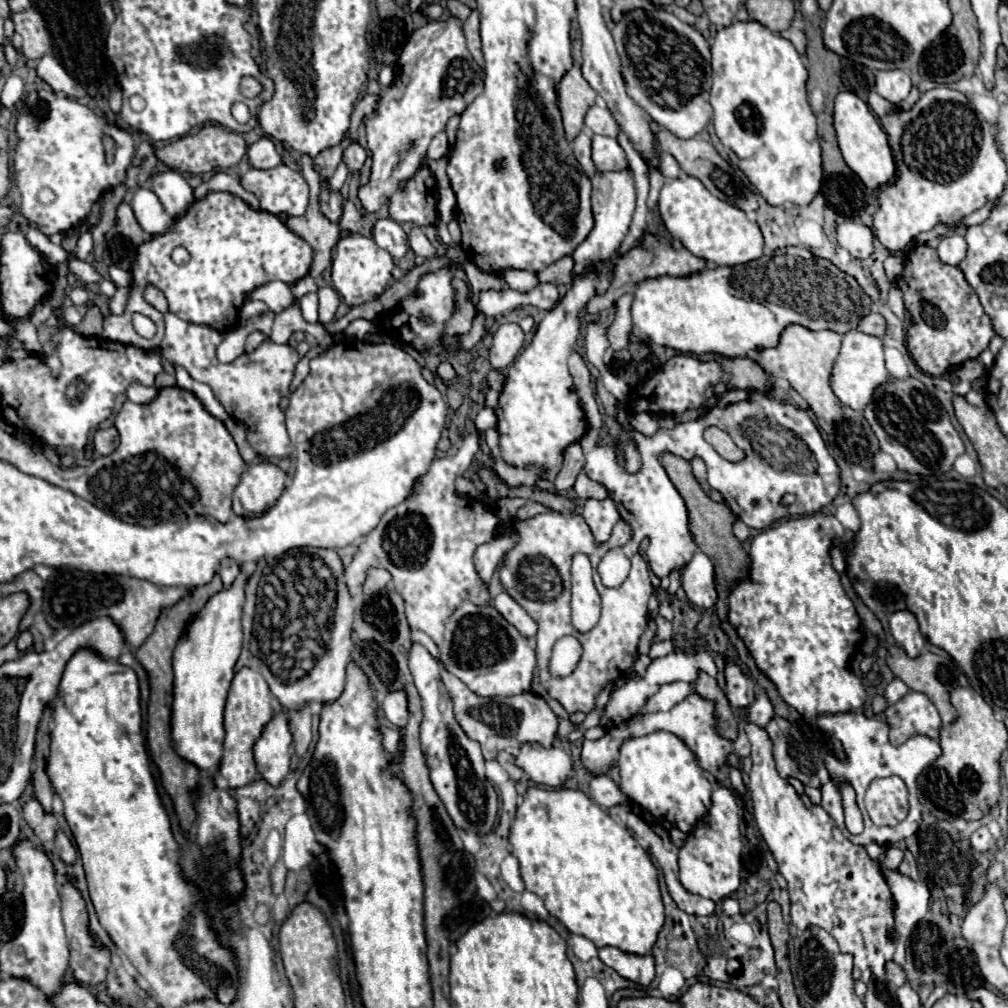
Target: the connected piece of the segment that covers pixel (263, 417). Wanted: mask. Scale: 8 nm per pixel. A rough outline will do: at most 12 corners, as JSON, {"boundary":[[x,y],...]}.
{"boundary":[[167,310],[159,352],[211,386],[263,458],[295,452],[279,400],[299,354],[269,338],[229,364],[223,334]]}

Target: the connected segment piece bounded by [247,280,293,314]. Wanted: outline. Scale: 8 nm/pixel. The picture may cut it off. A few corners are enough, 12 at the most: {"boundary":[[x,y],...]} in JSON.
{"boundary":[[267,282],[247,300],[263,300],[275,314],[293,302],[289,284]]}

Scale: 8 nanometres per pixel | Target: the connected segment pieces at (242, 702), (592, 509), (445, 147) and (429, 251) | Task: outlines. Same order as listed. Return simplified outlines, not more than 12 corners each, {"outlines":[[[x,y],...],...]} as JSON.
{"outlines":[[[235,672],[223,712],[219,774],[231,788],[257,778],[253,744],[271,720],[271,690]],[[612,499],[587,500],[583,518],[605,542],[621,516]],[[445,132],[433,138],[427,156],[433,160],[448,155],[450,145]],[[419,226],[409,232],[409,246],[417,256],[433,258],[435,248]]]}

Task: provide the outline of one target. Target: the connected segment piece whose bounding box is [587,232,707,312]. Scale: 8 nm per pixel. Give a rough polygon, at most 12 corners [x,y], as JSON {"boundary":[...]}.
{"boundary":[[649,232],[623,258],[615,280],[587,312],[601,312],[649,278],[687,276],[705,268],[689,250],[657,242]]}

